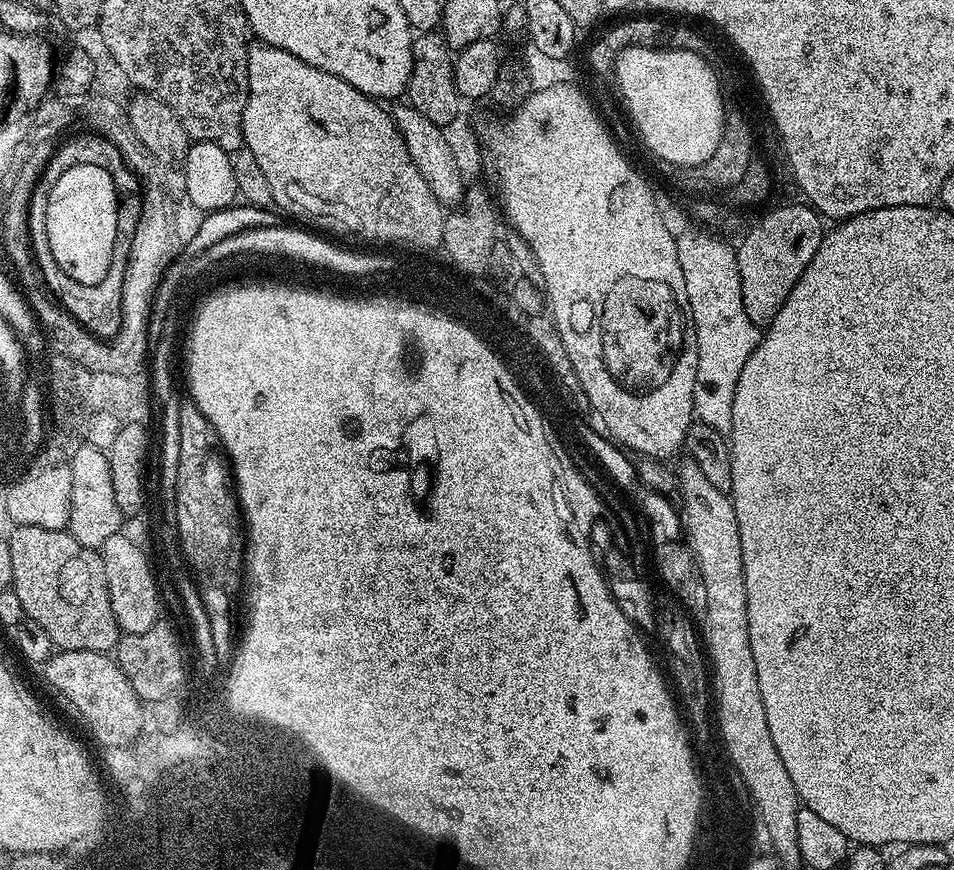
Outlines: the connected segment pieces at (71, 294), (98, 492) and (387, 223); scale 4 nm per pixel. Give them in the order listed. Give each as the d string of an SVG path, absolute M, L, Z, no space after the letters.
M115 147L113 150L106 150L106 156L108 156L108 173L111 174L111 180L115 184L117 206L114 250L112 251L110 269L107 270L104 279L95 285L75 282L74 278L70 278L54 258L46 258L44 242L38 242L42 246L32 246L32 248L38 248L38 253L34 256L44 256L36 261L36 268L45 289L57 303L61 304L72 315L78 324L80 322L99 339L110 338L123 327L122 286L130 249L132 249L132 241L136 234L136 228L141 222L143 200L143 195L140 193L139 177L125 163L119 150Z
M85 442L72 451L67 465L70 470L70 518L67 531L82 546L103 549L106 538L117 535L122 523L118 502L114 499L114 484L110 482L107 451Z
M259 42L249 43L248 97L246 98L246 110L242 114L242 130L244 131L244 147L250 150L250 154L254 154L258 166L262 166L267 180L270 181L273 205L277 209L280 207L282 211L289 212L296 219L293 221L303 222L324 234L330 234L333 231L348 232L371 240L408 240L408 244L436 244L436 240L440 240L440 237L444 235L445 209L438 202L438 198L430 194L430 186L426 186L426 178L418 174L418 166L410 162L406 142L392 120L391 111L377 103L371 96L354 90L350 82L342 82L342 78L334 78L334 74L326 74L326 70L318 70L294 58L294 54L286 54L286 50L278 50L274 46Z

